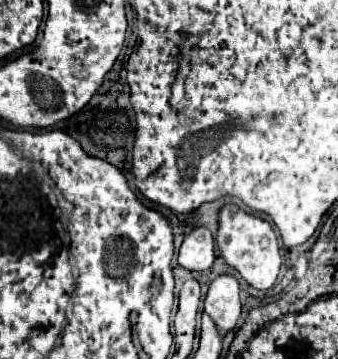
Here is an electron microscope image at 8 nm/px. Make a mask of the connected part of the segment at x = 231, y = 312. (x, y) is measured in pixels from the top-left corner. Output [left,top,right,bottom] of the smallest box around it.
[204,274,240,334]

